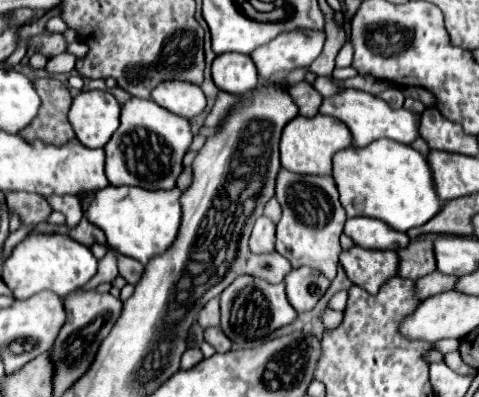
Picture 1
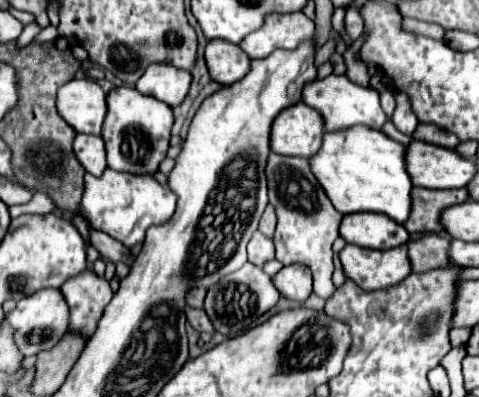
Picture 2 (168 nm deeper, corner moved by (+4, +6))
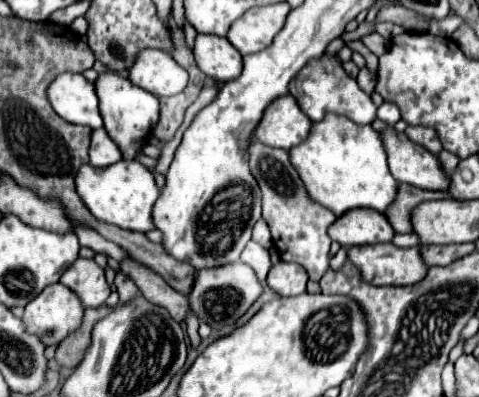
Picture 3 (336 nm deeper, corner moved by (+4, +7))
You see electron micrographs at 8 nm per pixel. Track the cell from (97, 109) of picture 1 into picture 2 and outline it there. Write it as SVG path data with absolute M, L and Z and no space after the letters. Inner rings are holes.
M74 78L58 90L56 108L76 132L100 136L106 116L106 92L90 78Z

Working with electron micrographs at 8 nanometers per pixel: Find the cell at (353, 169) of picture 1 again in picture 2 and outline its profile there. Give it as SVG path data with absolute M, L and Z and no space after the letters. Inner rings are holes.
M352 126L344 134L326 132L320 150L310 158L310 170L324 186L332 206L342 214L382 212L400 224L410 214L412 182L404 164L404 146L380 130Z

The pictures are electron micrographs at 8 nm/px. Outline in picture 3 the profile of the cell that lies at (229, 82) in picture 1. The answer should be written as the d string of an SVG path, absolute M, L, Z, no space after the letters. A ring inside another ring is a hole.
M198 35L194 43L194 57L200 69L216 83L232 81L242 73L242 55L226 37Z

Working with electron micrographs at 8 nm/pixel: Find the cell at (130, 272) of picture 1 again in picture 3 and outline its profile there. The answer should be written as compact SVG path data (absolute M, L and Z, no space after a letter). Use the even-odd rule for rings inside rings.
M116 273L114 285L116 285L116 289L118 289L120 301L128 301L128 299L132 299L132 297L138 293L138 287L134 285L134 281L132 281L130 277L126 277L124 273Z

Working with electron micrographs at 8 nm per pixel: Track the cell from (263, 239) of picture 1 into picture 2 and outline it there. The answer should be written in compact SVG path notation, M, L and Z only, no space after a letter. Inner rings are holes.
M254 232L250 244L248 244L248 260L256 266L264 266L264 262L274 260L274 244L270 238L266 238L260 232Z

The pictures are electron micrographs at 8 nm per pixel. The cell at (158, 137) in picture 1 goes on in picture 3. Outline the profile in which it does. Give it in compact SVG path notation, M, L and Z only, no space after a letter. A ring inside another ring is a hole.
M102 73L94 85L96 85L98 99L100 99L100 113L104 119L104 129L108 131L112 141L118 145L124 159L134 161L142 153L144 141L148 139L150 131L156 127L156 121L160 119L160 101L152 93L132 85L128 79L116 73Z

